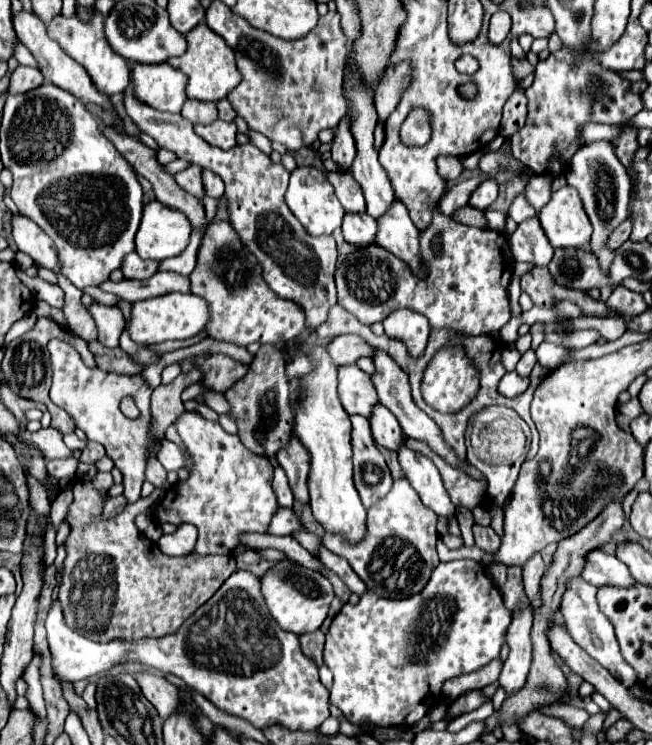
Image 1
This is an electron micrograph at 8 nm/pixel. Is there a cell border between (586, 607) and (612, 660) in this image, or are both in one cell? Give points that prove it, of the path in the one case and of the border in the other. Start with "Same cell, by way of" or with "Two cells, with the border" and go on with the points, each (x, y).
Same cell, by way of (612, 659)

